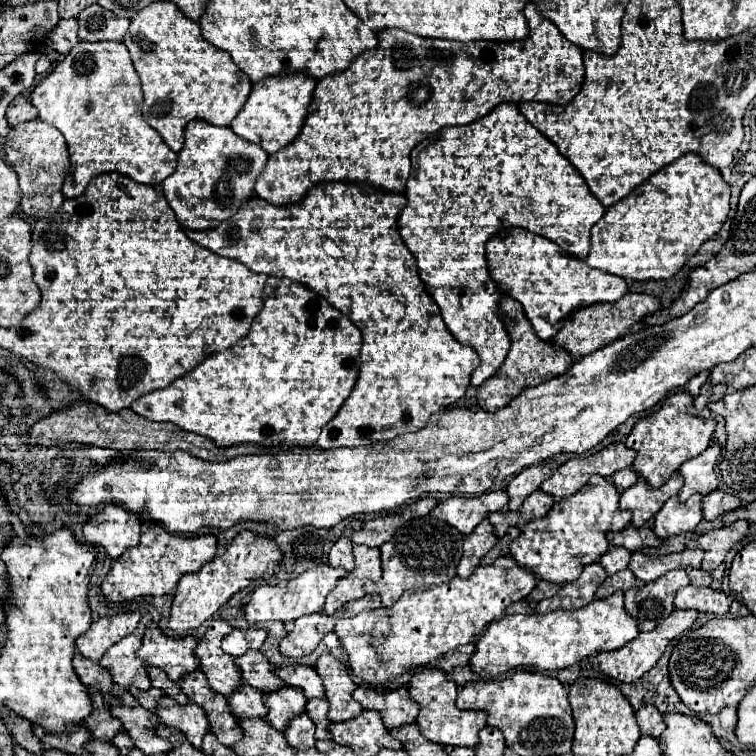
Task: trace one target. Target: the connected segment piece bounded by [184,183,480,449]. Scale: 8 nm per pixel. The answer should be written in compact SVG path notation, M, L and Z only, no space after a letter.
M322 183L314 189L308 191L308 195L300 201L300 203L294 203L294 205L284 205L284 207L276 207L260 197L252 197L250 203L246 203L242 209L238 209L238 213L234 217L230 217L230 221L224 221L222 225L218 225L216 229L208 229L208 231L190 231L190 229L184 229L188 233L190 239L194 239L196 243L200 243L202 247L218 253L218 255L224 255L224 257L230 257L230 259L238 259L240 263L244 263L250 271L254 273L264 273L264 275L274 275L274 277L286 277L286 279L292 279L292 281L298 281L302 285L306 285L308 289L316 291L318 295L322 295L330 305L334 305L340 313L348 315L350 321L362 331L364 335L364 341L362 341L362 351L360 351L360 359L362 359L362 365L360 365L360 377L350 393L350 397L344 401L344 405L340 407L340 413L330 421L326 423L326 427L322 427L322 433L316 441L316 445L320 449L336 449L336 447L360 447L360 445L370 445L374 441L390 441L402 433L408 433L408 431L414 431L414 429L420 429L422 425L428 423L430 415L434 415L436 411L442 411L446 407L450 407L454 401L458 401L468 385L470 385L470 375L472 371L478 367L478 355L472 347L464 347L462 343L454 341L452 333L448 331L448 327L444 325L442 321L442 315L440 315L440 309L438 305L434 303L434 299L428 295L426 287L422 285L422 279L418 277L418 267L416 267L416 259L414 255L410 253L410 249L406 247L406 243L402 241L400 233L398 233L398 215L400 211L406 207L406 197L400 195L400 193L386 193L386 191L380 191L376 187L370 187L370 185L356 185L356 183Z

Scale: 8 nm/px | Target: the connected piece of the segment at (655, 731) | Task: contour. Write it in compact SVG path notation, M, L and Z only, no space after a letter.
M646 705L642 709L636 711L636 719L638 719L638 725L640 725L640 731L644 735L650 735L650 737L660 737L666 729L666 723L660 715L660 711L654 707L654 705Z

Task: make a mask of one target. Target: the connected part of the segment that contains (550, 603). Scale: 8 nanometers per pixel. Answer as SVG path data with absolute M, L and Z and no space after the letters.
M590 563L590 565L584 567L582 575L576 581L564 583L554 597L542 599L536 605L536 613L548 613L548 611L554 611L554 609L584 607L594 599L596 589L600 587L600 583L604 579L606 579L606 571L598 563Z

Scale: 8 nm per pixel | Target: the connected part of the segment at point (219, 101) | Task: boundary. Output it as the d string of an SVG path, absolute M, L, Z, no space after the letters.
M156 1L154 5L148 5L132 21L114 15L100 5L90 5L78 15L78 23L78 35L82 41L124 39L132 55L134 69L142 81L144 121L154 127L176 153L184 145L184 127L190 121L202 119L218 127L230 127L252 91L250 79L236 67L232 57L208 43L200 35L198 23L182 15L182 11L170 1Z

